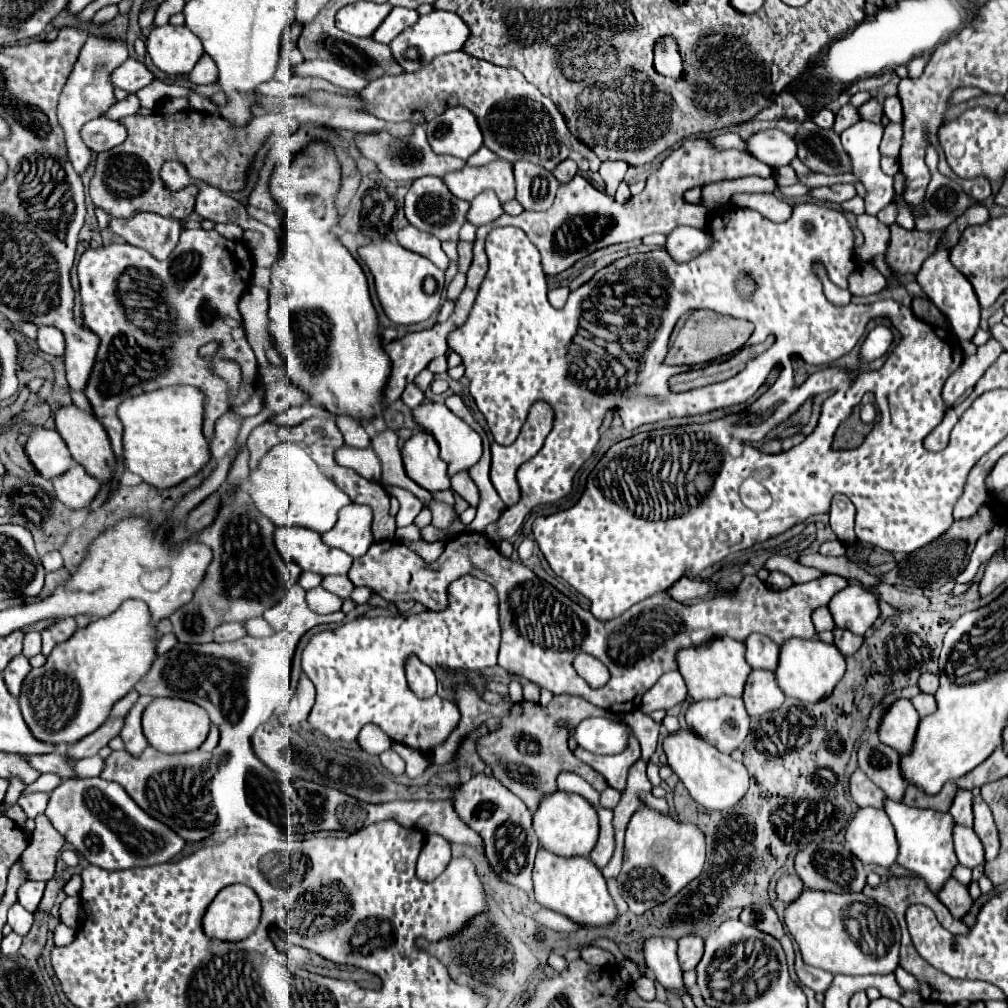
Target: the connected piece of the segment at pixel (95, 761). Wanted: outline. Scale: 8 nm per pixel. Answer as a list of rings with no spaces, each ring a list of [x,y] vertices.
[[[99,755],[88,758],[82,758],[74,764],[74,770],[80,778],[92,778],[92,776],[100,776],[104,770],[105,761]]]

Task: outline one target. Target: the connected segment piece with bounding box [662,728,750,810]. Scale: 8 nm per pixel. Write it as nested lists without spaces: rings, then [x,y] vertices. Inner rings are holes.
[[[680,728],[674,734],[668,734],[662,742],[662,748],[668,756],[668,766],[672,772],[682,780],[682,784],[688,788],[690,796],[702,804],[708,810],[728,810],[740,802],[740,798],[746,794],[750,776],[742,762],[732,760],[728,754],[722,754],[708,742],[704,742],[700,736],[696,736],[692,730]]]

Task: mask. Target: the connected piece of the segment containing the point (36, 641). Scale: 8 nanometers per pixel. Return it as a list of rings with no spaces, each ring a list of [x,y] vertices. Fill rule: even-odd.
[[[36,630],[24,632],[24,652],[22,654],[26,658],[32,658],[32,656],[40,654],[40,632],[36,632]]]

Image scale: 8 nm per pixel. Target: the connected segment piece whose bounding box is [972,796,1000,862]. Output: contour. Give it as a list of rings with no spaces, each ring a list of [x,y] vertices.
[[[974,796],[972,812],[974,812],[974,832],[978,834],[978,838],[984,846],[984,860],[988,862],[988,860],[996,858],[996,854],[1000,850],[1000,846],[998,846],[1000,838],[996,834],[996,824],[994,824],[988,804],[980,796]]]

